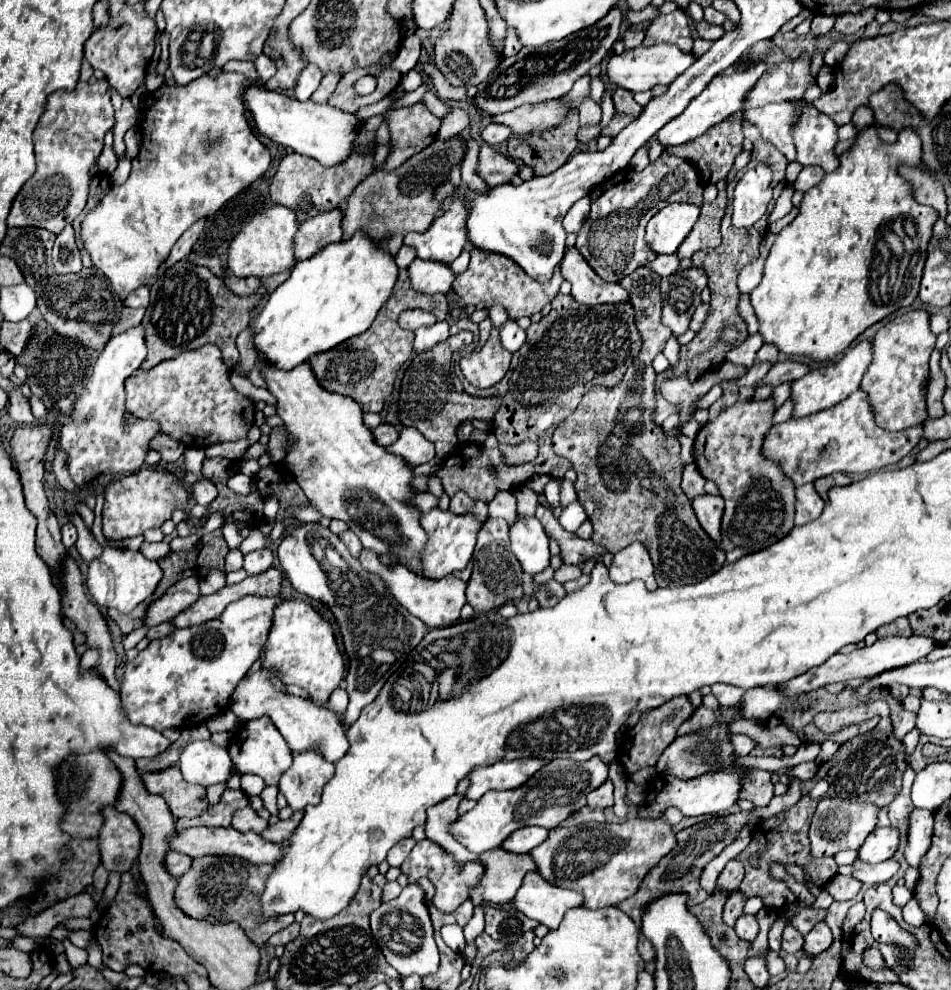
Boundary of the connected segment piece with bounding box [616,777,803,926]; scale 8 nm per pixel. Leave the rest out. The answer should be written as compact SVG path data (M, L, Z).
M790 777L790 788L784 795L774 796L770 804L766 807L752 808L748 812L738 812L738 814L728 814L728 816L716 816L704 822L698 822L682 832L676 834L676 848L670 850L658 864L656 868L652 868L648 872L648 876L642 880L638 892L632 898L622 900L620 904L616 904L618 908L622 908L622 912L628 912L628 916L632 916L636 920L636 924L640 926L640 912L644 910L644 904L648 904L648 900L654 900L656 896L662 896L664 892L688 892L690 894L690 904L700 904L704 902L710 894L700 886L700 874L704 870L704 866L716 858L728 844L732 844L736 840L736 836L740 834L742 828L748 826L754 829L758 823L764 821L786 808L795 805L803 796L801 790L802 781L795 777Z

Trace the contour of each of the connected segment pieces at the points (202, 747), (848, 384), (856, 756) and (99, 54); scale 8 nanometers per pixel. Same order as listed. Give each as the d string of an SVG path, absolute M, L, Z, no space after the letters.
M210 740L192 742L180 756L180 770L188 782L210 786L228 782L232 760L228 750L212 744Z
M862 340L858 346L850 348L838 362L810 370L806 376L802 376L800 380L794 382L792 388L792 400L794 400L794 418L802 418L814 412L820 412L824 408L830 408L838 402L842 402L846 396L850 396L852 392L856 392L860 388L862 376L866 372L866 368L870 366L874 354L872 354L872 340Z
M878 722L870 732L854 736L852 740L844 742L840 746L840 750L832 756L832 760L820 764L820 768L818 768L814 778L828 780L828 784L830 784L828 796L830 798L842 798L842 800L854 798L856 802L870 802L870 804L882 808L882 806L888 806L898 796L898 792L902 788L902 776L904 776L906 768L908 768L908 760L906 760L906 746L904 746L904 742L900 742L894 736L894 730L892 730L892 726L888 726L888 722L886 724Z
M138 2L136 6L124 6L118 22L114 24L112 20L104 30L96 30L86 46L84 46L84 56L92 64L92 68L102 70L108 78L108 82L120 92L120 96L130 98L134 90L140 86L146 74L146 64L148 58L154 54L154 34L156 34L156 24L150 16L146 16L144 6Z

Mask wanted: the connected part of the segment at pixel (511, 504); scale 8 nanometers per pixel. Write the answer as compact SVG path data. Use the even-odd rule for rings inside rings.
M496 492L496 498L488 502L488 518L504 518L508 524L516 520L516 496L514 492Z

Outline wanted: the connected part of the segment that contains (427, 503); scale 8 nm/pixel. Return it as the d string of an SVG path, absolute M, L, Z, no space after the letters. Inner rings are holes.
M418 492L418 496L412 500L416 506L420 506L420 512L428 512L434 506L438 506L438 498L432 492Z

